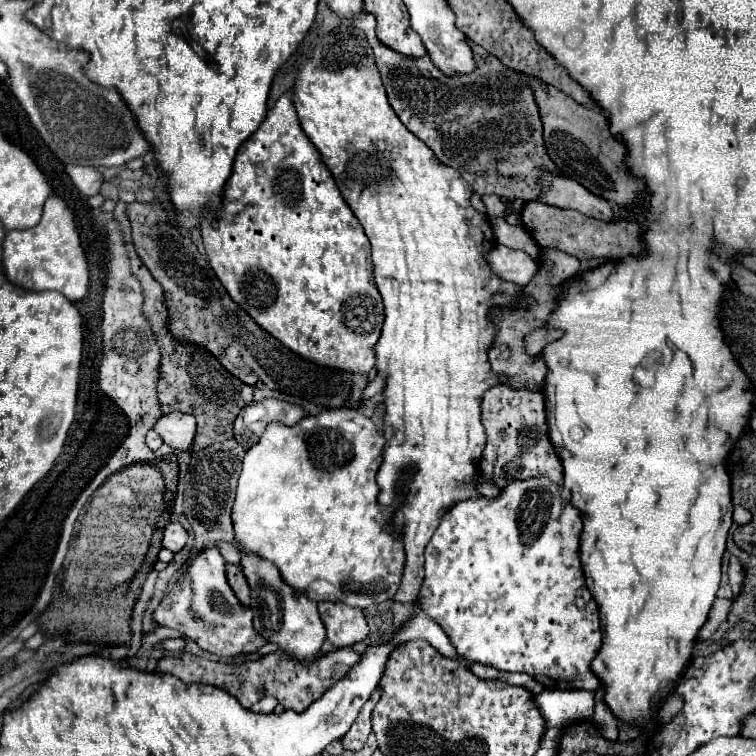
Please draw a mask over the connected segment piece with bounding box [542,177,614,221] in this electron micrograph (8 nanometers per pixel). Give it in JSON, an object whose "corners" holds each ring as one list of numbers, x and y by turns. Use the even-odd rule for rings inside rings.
{"corners":[[550,177,548,189,542,193,542,203,550,203,562,209,576,209,592,219,614,221,614,211,608,201,592,195,580,183,566,177,558,177,558,179]]}

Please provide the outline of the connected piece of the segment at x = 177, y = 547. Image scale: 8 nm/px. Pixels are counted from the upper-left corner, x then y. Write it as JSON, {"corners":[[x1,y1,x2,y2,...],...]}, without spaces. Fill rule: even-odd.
{"corners":[[172,521,172,523,166,525,166,529,164,529,162,545,164,545,166,549,170,549,172,553,180,553,180,551,186,547,186,539,188,539,188,531,186,531,178,521]]}

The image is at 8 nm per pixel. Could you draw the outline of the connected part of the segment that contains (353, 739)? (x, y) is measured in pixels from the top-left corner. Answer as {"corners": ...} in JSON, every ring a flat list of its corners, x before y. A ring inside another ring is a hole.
{"corners":[[376,689,372,693,372,697,364,703,364,707,360,709,360,715,356,717,356,721,352,723,350,731,340,739,342,747,348,751,360,751,362,745,366,743,368,735,372,733,372,725,370,725,370,713,374,709,374,703,380,699,380,689]]}

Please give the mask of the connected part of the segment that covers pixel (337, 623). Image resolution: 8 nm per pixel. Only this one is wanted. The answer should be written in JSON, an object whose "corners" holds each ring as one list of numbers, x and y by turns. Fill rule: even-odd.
{"corners":[[324,601,324,603,318,603,318,611,320,611,320,617,322,617,324,627,326,627,326,637,334,647,352,647,368,637,368,623,364,619,362,609,348,607,346,603]]}

